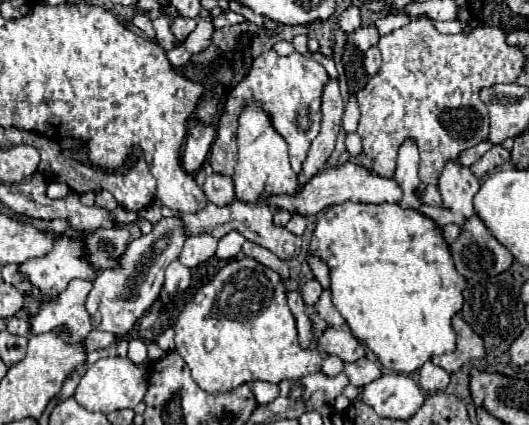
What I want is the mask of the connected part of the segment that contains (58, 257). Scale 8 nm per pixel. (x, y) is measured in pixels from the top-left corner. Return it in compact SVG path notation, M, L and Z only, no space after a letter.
M67 228L65 232L57 234L53 240L53 250L49 254L45 254L43 258L31 258L29 262L19 264L21 274L31 282L33 290L31 294L25 296L25 312L29 316L35 316L41 310L41 300L51 300L57 298L71 280L75 278L83 278L83 280L95 280L97 278L97 270L89 264L87 260L87 236L89 232L79 232L73 228Z

